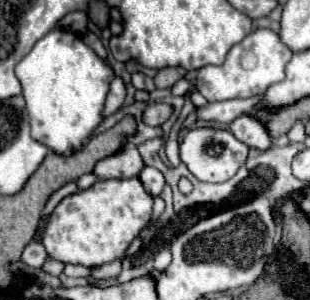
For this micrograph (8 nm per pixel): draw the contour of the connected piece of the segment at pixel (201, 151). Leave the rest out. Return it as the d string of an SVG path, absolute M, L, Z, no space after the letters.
M193 127L187 131L179 145L179 155L181 161L187 165L187 169L199 179L199 181L209 181L209 183L221 183L231 179L237 169L245 163L247 159L247 145L237 141L237 137L227 131L227 129L215 129L215 127Z

